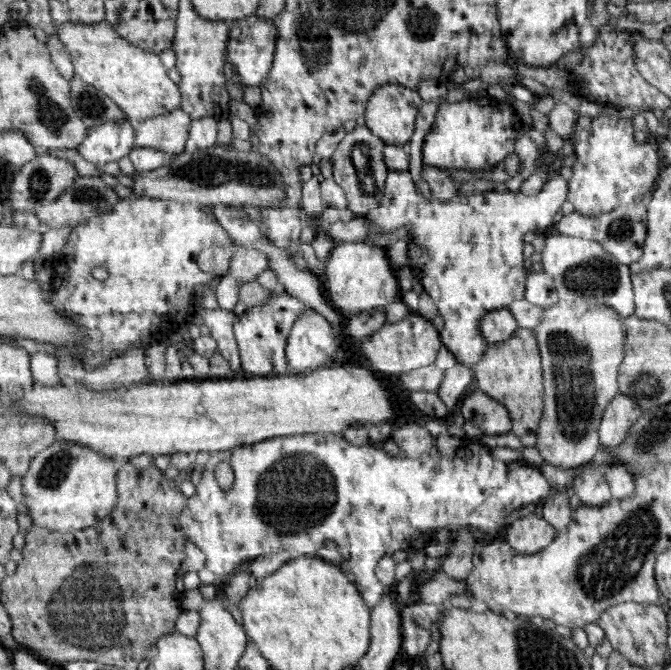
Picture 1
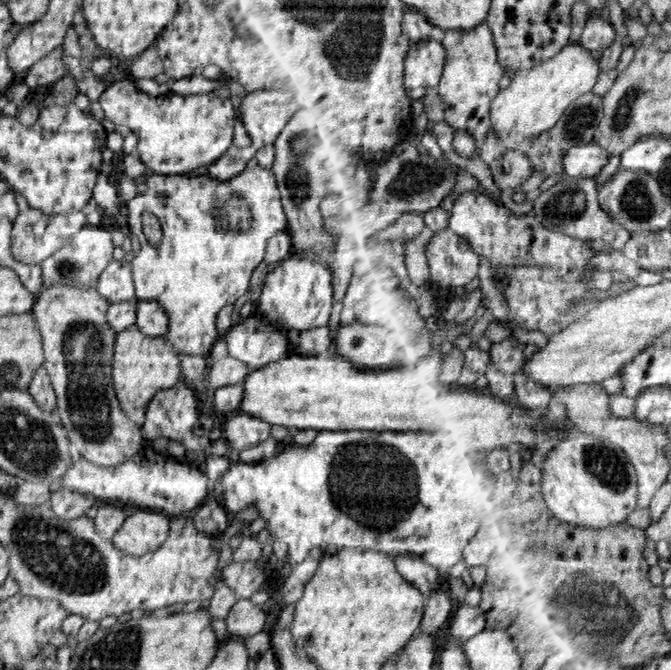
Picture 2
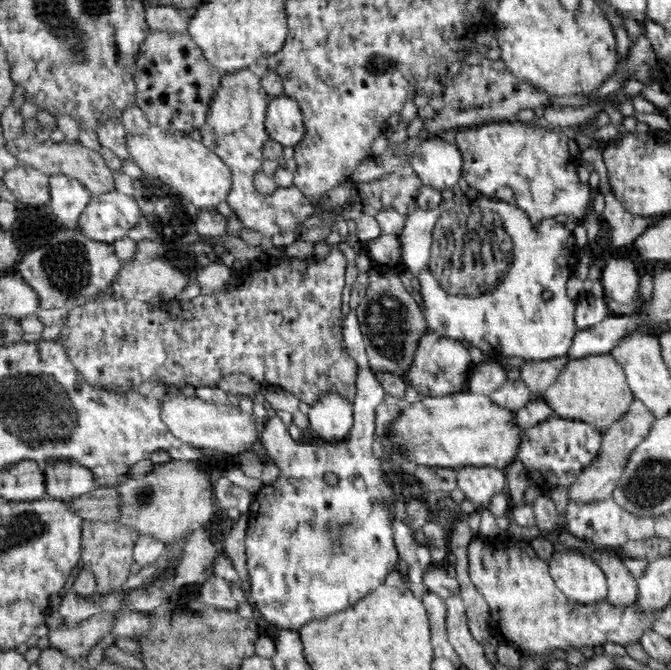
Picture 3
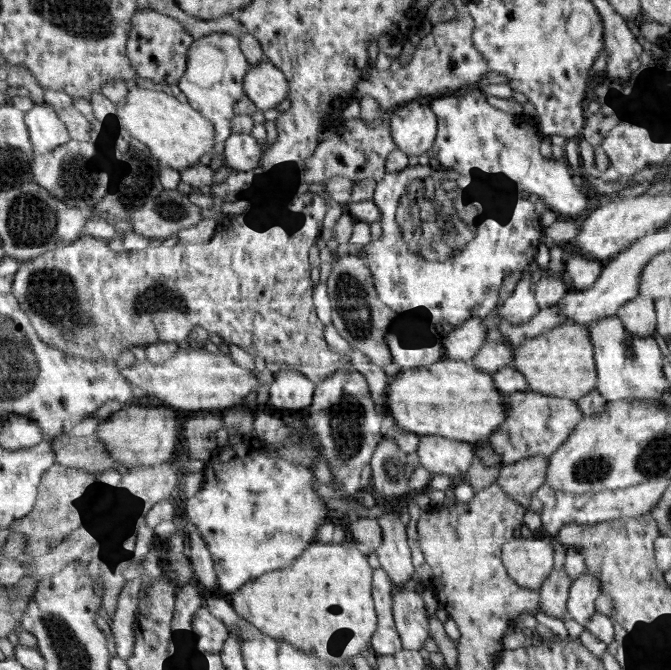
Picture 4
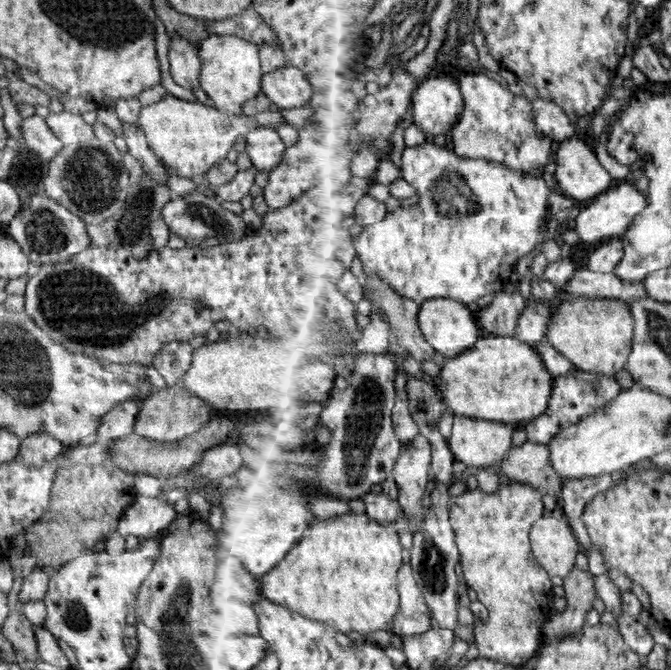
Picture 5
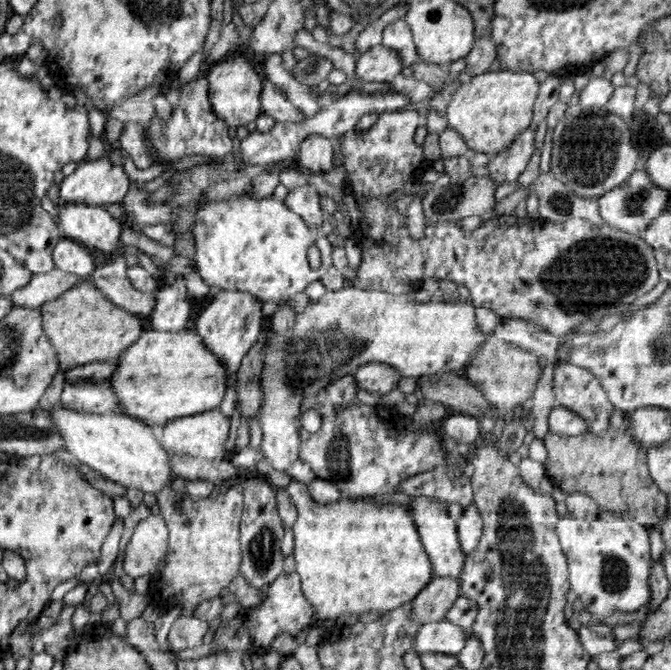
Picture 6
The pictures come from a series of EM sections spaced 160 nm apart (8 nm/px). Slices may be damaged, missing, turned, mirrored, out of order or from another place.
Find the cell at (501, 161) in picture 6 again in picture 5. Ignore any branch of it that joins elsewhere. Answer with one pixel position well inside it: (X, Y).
(135, 137)

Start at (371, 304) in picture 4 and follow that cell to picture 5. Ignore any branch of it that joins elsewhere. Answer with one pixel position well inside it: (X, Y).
(403, 314)

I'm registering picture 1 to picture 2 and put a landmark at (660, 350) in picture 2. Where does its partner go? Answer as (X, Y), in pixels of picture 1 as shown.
(14, 344)

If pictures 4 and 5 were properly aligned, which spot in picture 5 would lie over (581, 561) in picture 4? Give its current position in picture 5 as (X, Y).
(607, 537)

